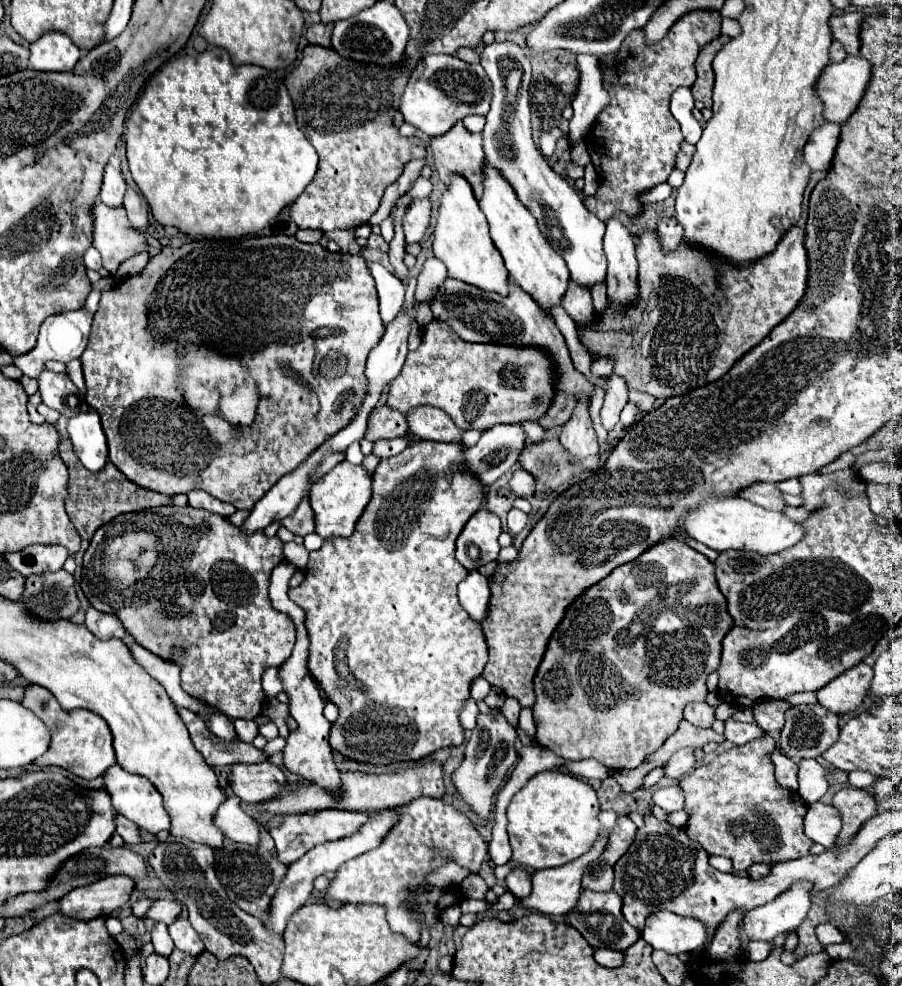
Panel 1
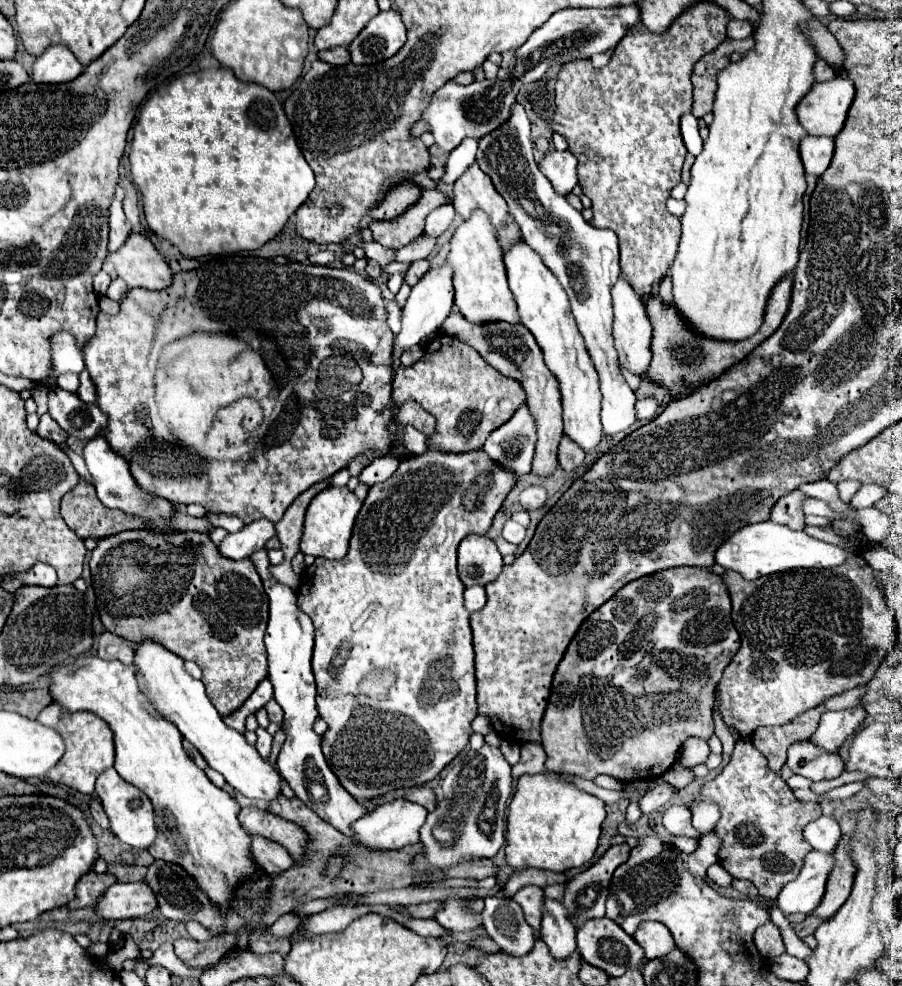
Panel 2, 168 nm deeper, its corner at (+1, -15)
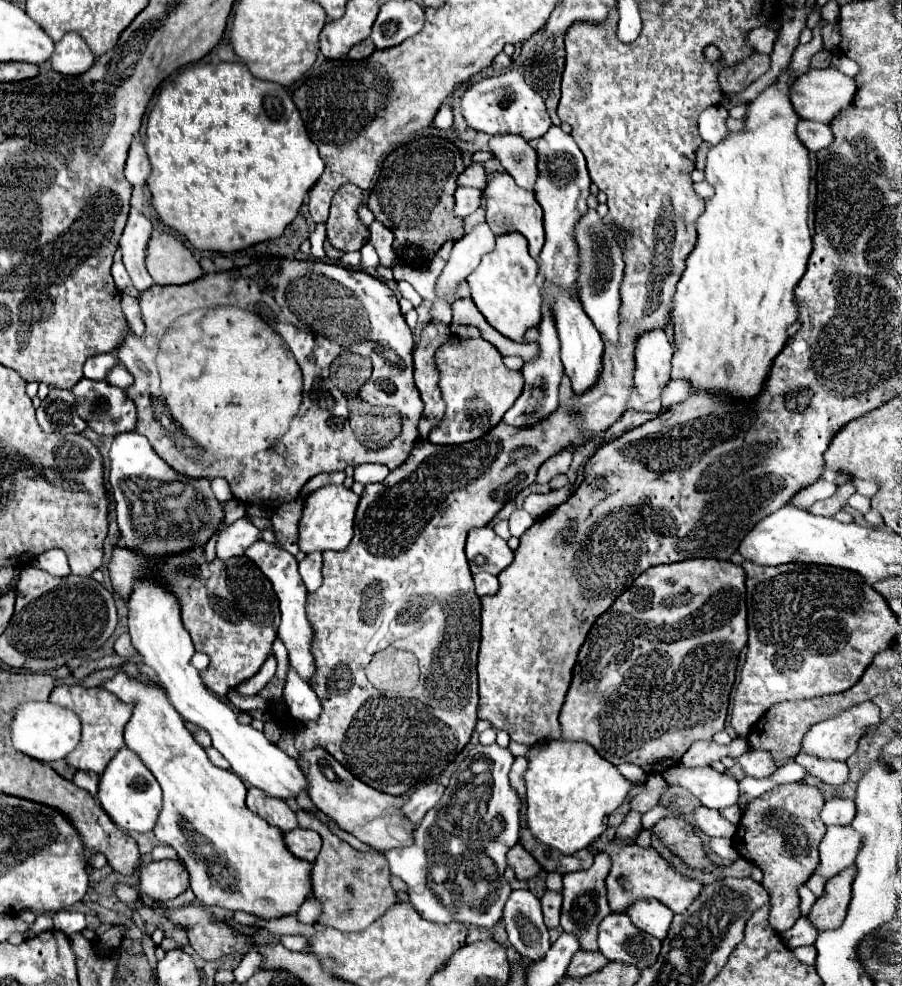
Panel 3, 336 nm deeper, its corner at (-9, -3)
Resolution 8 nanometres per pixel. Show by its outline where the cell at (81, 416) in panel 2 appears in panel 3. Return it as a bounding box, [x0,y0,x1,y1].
[72,380,136,436]

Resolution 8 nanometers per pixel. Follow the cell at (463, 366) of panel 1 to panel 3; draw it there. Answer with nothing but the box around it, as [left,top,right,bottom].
[428,336,522,444]

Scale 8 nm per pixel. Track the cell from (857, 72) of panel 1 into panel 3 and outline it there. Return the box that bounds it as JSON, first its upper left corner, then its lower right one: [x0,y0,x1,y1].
[790,68,856,124]

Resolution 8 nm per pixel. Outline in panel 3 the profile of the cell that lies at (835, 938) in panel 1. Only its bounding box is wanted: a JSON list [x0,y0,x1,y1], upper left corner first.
[780,916,818,950]

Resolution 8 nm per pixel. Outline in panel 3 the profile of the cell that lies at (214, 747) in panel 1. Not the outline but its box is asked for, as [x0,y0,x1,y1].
[186,722,210,748]

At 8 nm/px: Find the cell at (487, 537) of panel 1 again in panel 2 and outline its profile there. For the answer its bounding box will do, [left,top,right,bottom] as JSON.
[458,534,502,586]

